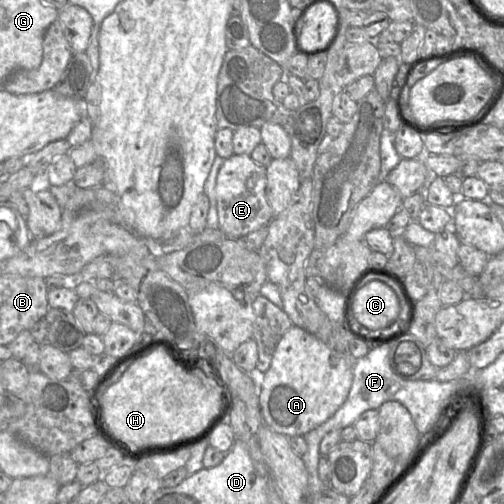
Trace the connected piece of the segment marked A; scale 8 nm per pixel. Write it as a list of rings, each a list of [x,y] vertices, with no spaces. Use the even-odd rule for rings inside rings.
[[[292,325],[278,342],[270,368],[259,376],[259,401],[265,423],[275,432],[294,436],[305,435],[327,421],[349,395],[354,361],[350,355],[339,353],[308,331]]]

